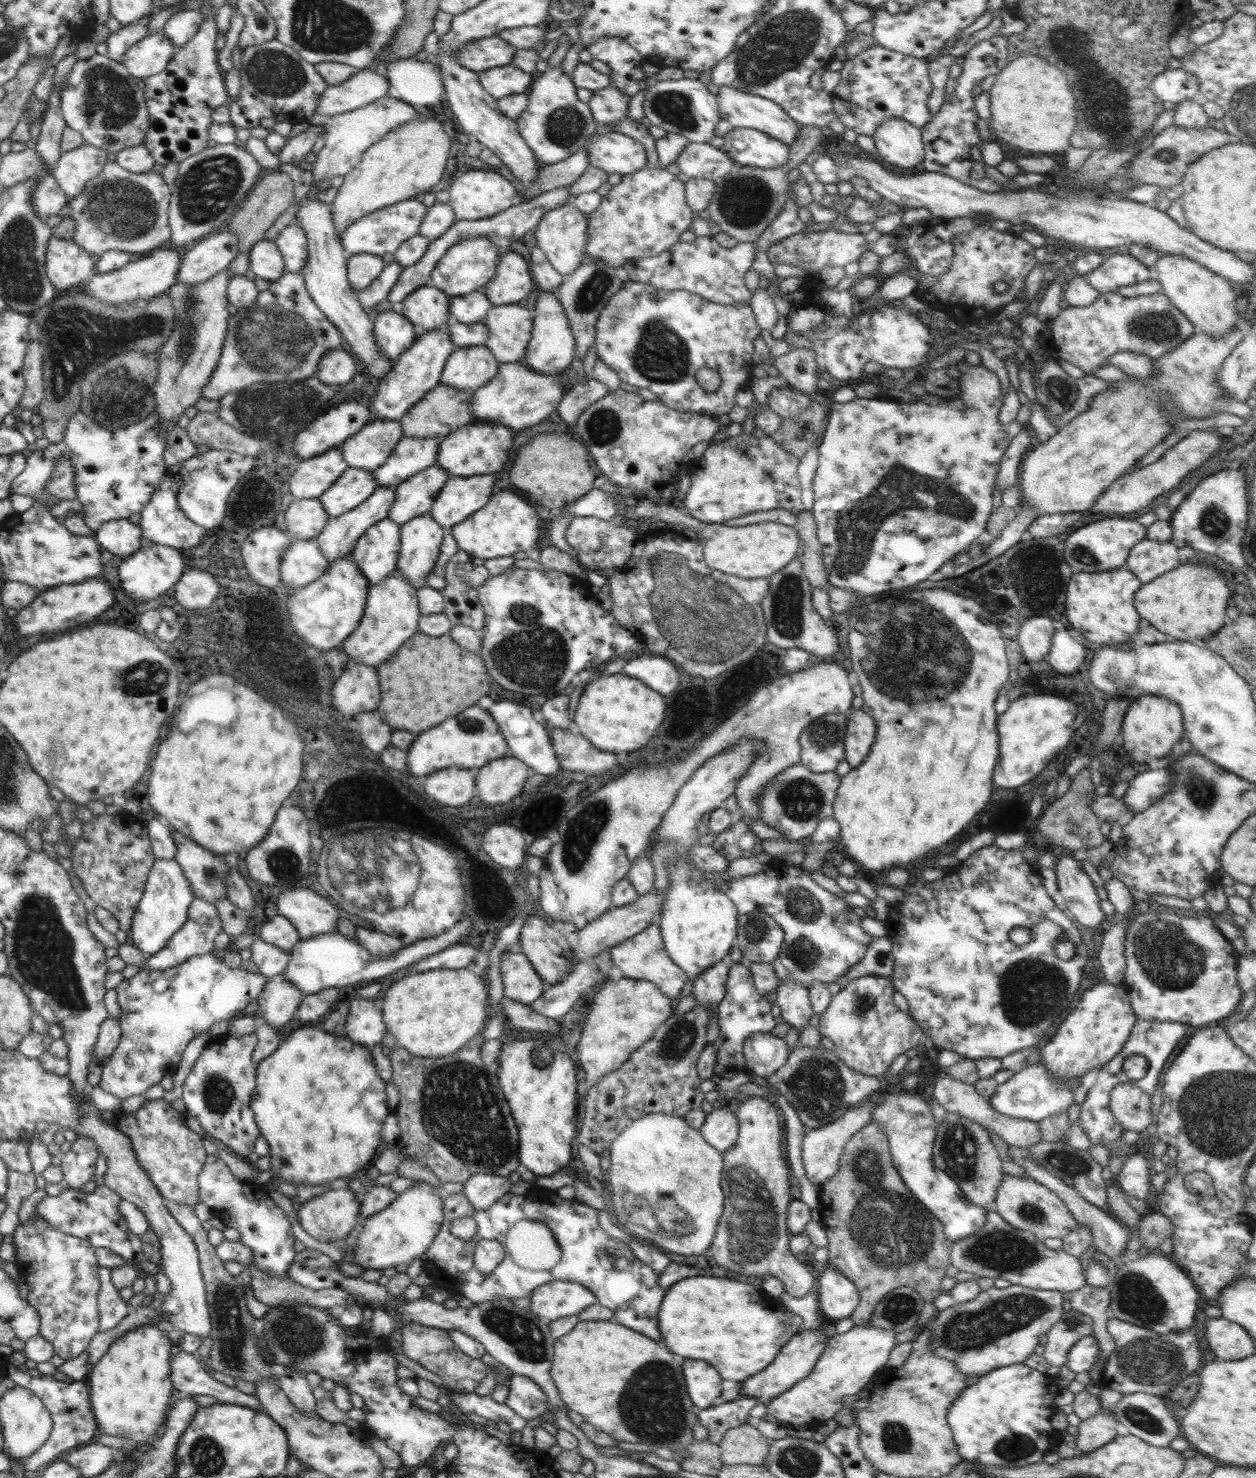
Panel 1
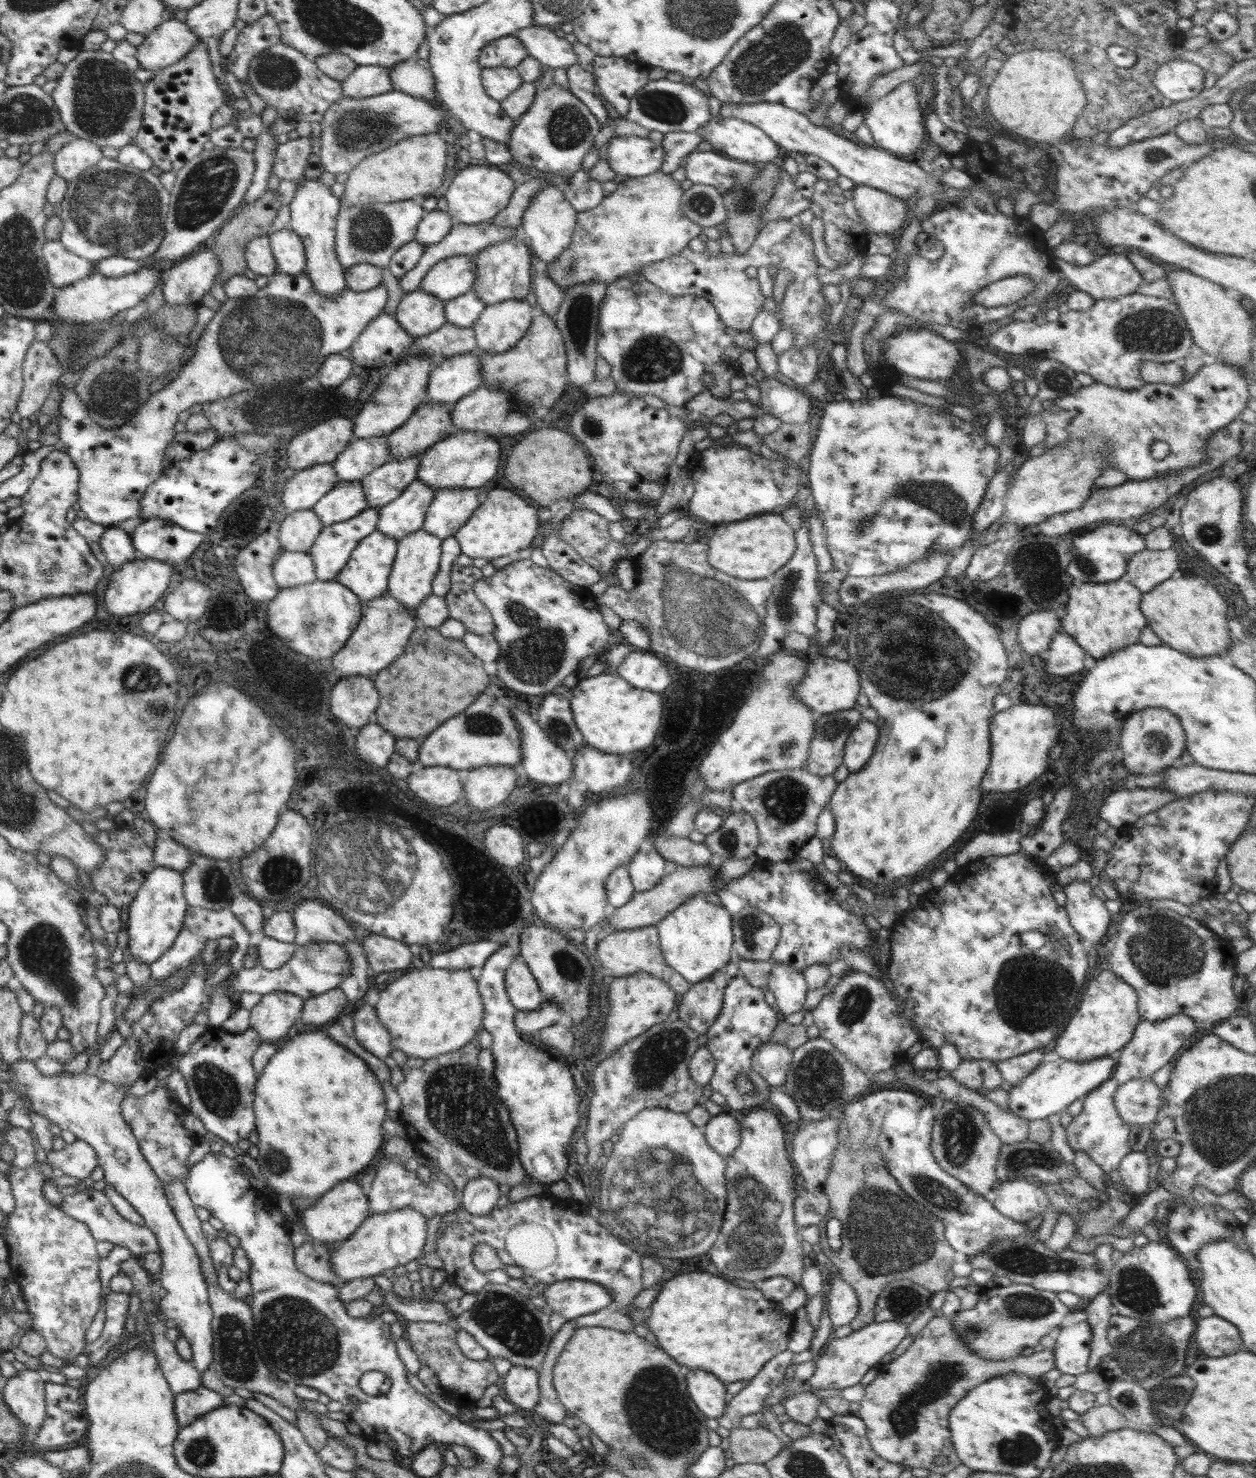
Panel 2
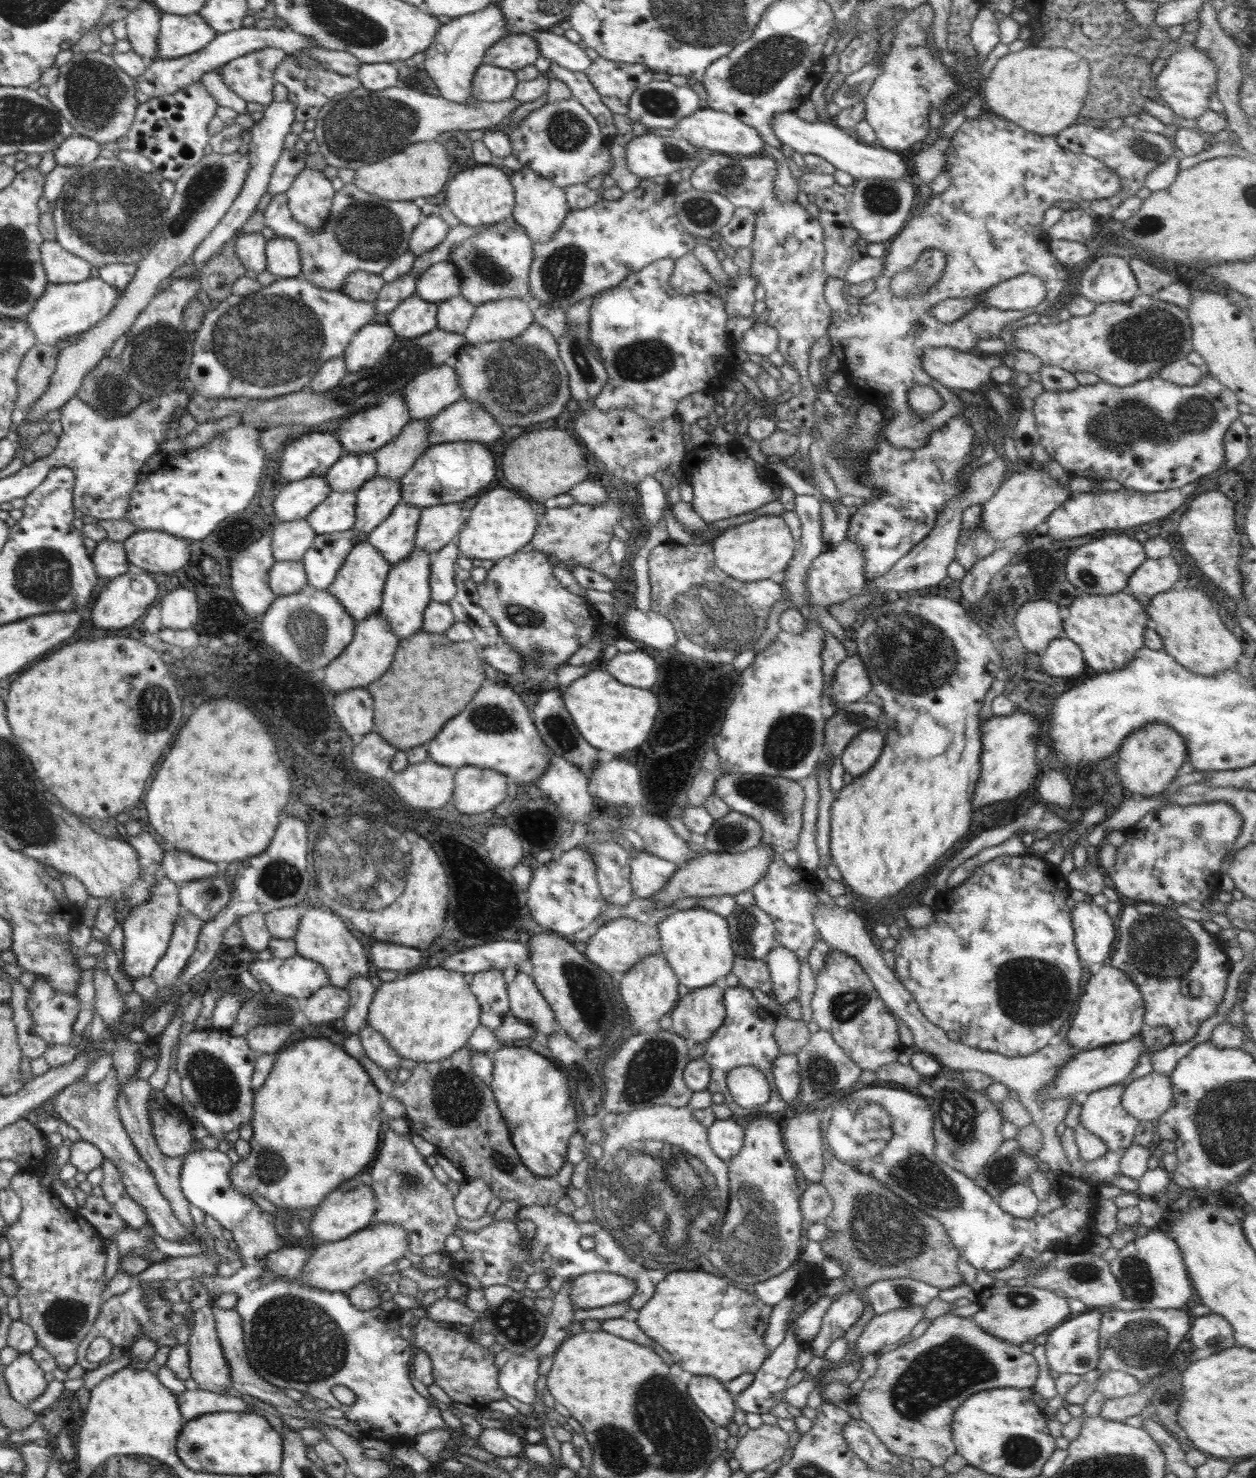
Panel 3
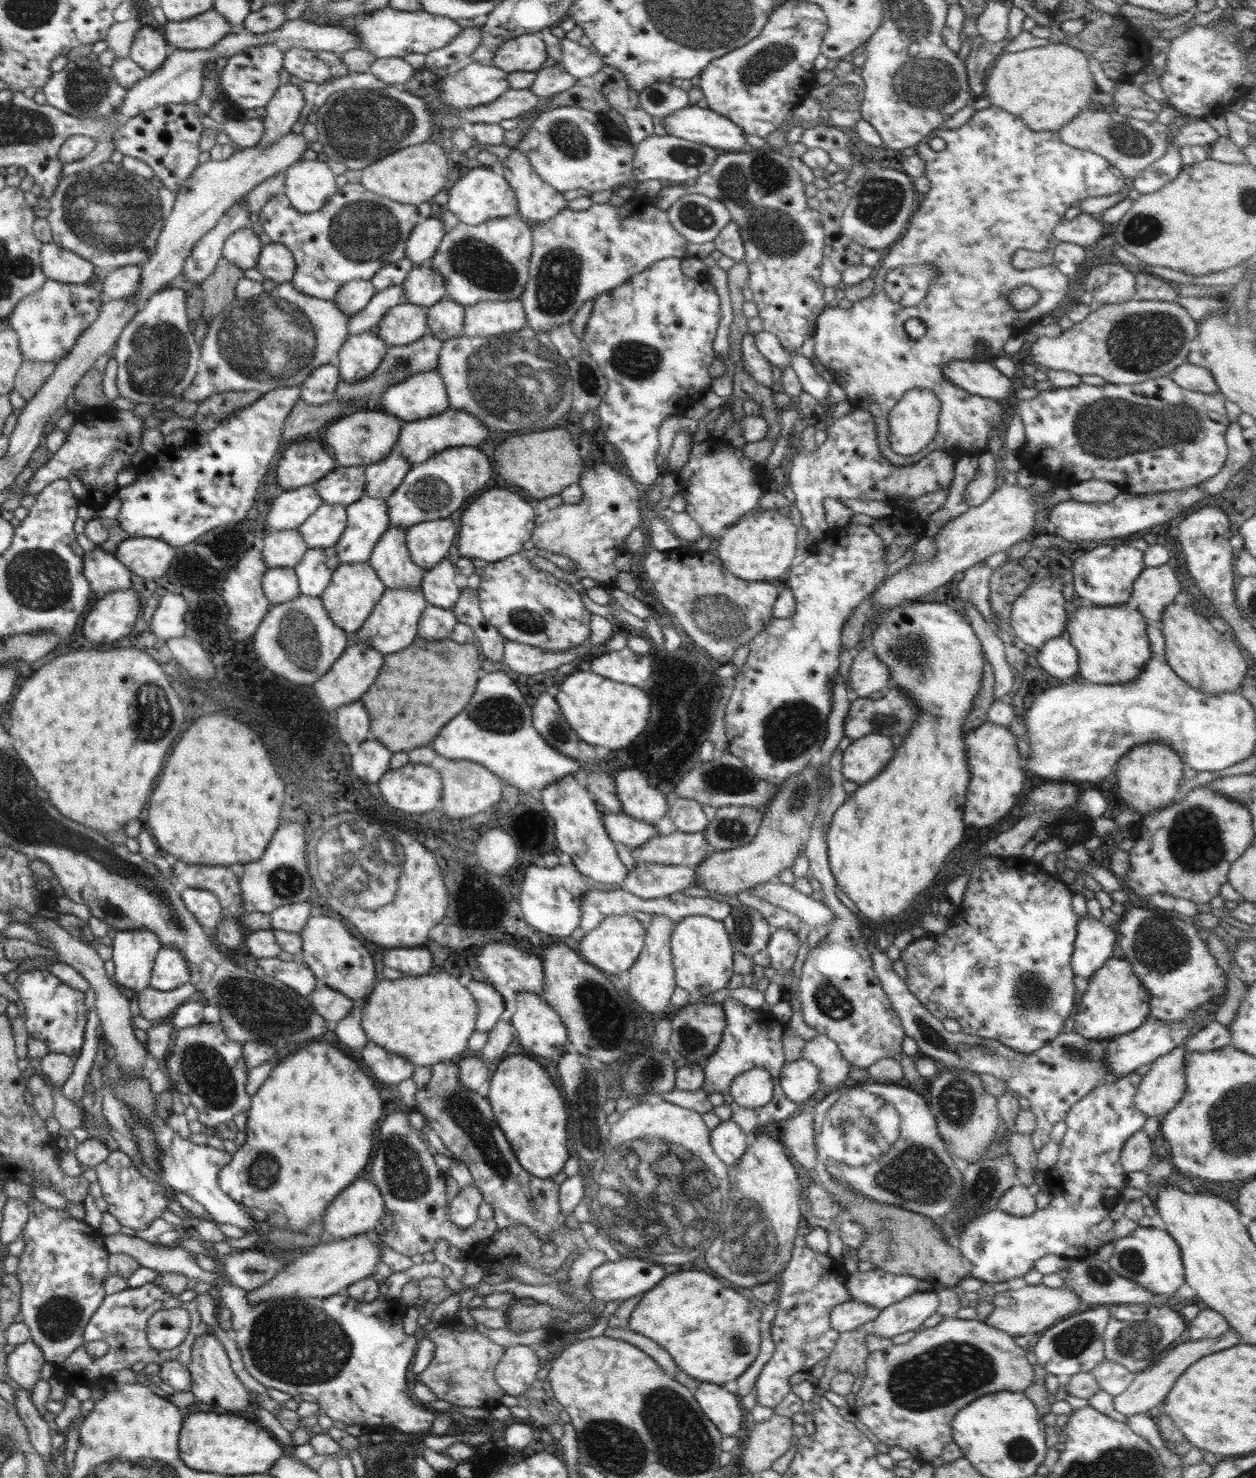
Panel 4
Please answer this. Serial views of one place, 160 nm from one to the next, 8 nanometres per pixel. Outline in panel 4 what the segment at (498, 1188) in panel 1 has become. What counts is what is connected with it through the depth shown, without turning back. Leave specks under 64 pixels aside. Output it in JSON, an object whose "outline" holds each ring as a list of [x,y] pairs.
{"outline":[[[476,1185],[464,1186],[458,1195],[449,1201],[449,1219],[462,1228],[472,1226],[479,1219],[478,1206],[482,1200],[482,1193]]]}

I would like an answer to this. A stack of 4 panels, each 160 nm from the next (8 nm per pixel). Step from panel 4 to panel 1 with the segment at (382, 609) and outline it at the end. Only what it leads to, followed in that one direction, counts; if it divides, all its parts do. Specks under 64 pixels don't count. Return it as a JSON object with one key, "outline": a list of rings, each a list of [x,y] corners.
{"outline":[[[424,513],[408,519],[400,527],[400,550],[398,553],[397,569],[409,580],[409,583],[418,590],[424,586],[426,575],[435,567],[440,554],[445,530],[436,522],[432,515]]]}

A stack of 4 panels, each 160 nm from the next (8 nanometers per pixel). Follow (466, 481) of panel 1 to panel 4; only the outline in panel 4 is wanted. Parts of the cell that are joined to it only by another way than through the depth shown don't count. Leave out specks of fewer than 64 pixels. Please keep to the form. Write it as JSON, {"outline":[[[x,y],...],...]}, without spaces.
{"outline":[[[450,517],[409,526],[406,531],[406,547],[410,558],[424,570],[430,570],[444,560],[456,534],[456,526]]]}

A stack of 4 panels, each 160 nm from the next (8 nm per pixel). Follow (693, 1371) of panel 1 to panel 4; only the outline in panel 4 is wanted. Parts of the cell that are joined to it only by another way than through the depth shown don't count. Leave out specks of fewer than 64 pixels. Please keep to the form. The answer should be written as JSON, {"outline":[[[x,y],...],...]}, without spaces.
{"outline":[[[700,1381],[700,1386],[692,1392],[702,1413],[724,1437],[738,1436],[742,1426],[738,1395],[728,1392],[723,1386],[704,1381]]]}

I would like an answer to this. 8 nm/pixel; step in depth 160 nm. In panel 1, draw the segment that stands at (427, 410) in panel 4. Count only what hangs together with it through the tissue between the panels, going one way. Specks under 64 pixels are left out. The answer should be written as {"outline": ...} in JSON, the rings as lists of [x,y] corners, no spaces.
{"outline":[[[485,346],[455,347],[444,365],[440,384],[475,391],[498,372],[499,362]]]}

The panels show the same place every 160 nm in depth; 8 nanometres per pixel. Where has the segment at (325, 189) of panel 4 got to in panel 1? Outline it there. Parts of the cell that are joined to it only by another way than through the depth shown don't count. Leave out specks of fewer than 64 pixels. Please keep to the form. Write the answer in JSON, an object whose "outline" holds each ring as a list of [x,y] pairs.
{"outline":[[[302,198],[300,208],[296,213],[295,224],[300,225],[307,236],[308,258],[301,273],[305,280],[305,287],[315,305],[341,334],[341,338],[350,344],[350,348],[358,358],[364,361],[365,370],[372,376],[372,384],[378,383],[388,374],[391,362],[386,358],[375,343],[373,319],[366,314],[359,303],[357,291],[351,287],[347,277],[348,254],[336,232],[333,221],[332,206],[317,200]]]}

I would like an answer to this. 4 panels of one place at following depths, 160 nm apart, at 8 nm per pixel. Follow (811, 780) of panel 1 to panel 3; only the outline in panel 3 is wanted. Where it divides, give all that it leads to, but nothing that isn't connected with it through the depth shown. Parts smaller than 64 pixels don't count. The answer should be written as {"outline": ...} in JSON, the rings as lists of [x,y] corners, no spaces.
{"outline":[[[724,771],[716,781],[715,794],[732,811],[756,819],[763,829],[762,844],[770,844],[776,851],[795,850],[803,825],[803,806],[805,792],[798,781],[772,775],[740,774]]]}

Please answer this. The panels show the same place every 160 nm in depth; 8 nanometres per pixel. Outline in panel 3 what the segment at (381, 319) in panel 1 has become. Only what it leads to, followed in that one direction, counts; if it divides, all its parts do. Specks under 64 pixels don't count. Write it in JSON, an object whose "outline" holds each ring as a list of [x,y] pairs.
{"outline":[[[366,323],[352,337],[342,356],[349,372],[376,366],[388,349],[397,341],[392,327],[387,323]]]}

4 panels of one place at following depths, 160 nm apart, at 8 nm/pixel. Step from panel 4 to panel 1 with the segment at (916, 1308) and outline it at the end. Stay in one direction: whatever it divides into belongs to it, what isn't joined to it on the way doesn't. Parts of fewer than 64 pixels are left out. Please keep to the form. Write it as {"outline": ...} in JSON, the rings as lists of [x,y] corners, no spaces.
{"outline":[[[869,1325],[854,1326],[842,1334],[835,1333],[828,1338],[812,1372],[767,1405],[768,1415],[774,1416],[778,1424],[787,1427],[817,1427],[833,1419],[836,1413],[846,1406],[842,1402],[844,1396],[857,1395],[869,1381],[873,1381],[881,1373],[889,1360],[890,1351],[896,1345],[895,1336],[893,1330],[873,1328]]]}

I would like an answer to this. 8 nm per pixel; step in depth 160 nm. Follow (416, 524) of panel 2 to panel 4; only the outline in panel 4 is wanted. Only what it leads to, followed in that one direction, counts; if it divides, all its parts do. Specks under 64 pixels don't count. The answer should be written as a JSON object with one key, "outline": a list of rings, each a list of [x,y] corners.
{"outline":[[[388,527],[376,542],[369,563],[386,589],[421,588],[424,569],[418,566],[406,547],[406,528]]]}

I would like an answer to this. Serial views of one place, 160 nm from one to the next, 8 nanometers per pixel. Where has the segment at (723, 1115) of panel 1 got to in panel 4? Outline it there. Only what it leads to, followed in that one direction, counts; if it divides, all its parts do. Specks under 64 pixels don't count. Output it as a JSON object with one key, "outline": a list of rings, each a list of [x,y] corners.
{"outline":[[[732,1119],[720,1121],[709,1137],[716,1156],[728,1168],[736,1166],[749,1144],[749,1136]]]}

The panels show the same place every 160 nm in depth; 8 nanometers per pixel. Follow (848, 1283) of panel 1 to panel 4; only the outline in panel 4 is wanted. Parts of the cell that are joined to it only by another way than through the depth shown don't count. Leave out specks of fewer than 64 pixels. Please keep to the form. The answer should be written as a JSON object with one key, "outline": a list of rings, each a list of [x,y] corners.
{"outline":[[[854,1299],[837,1304],[830,1317],[831,1327],[839,1333],[848,1332],[855,1328],[868,1326],[881,1310],[875,1306],[858,1302]]]}

